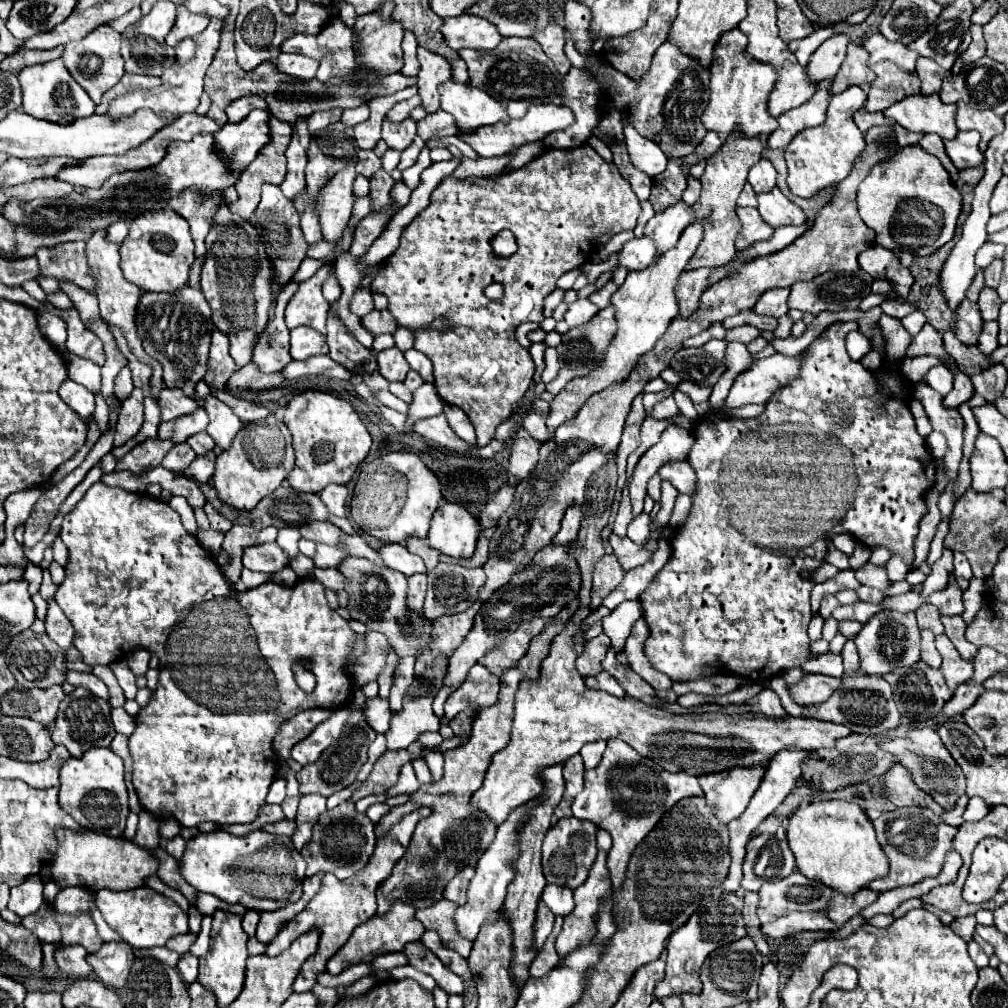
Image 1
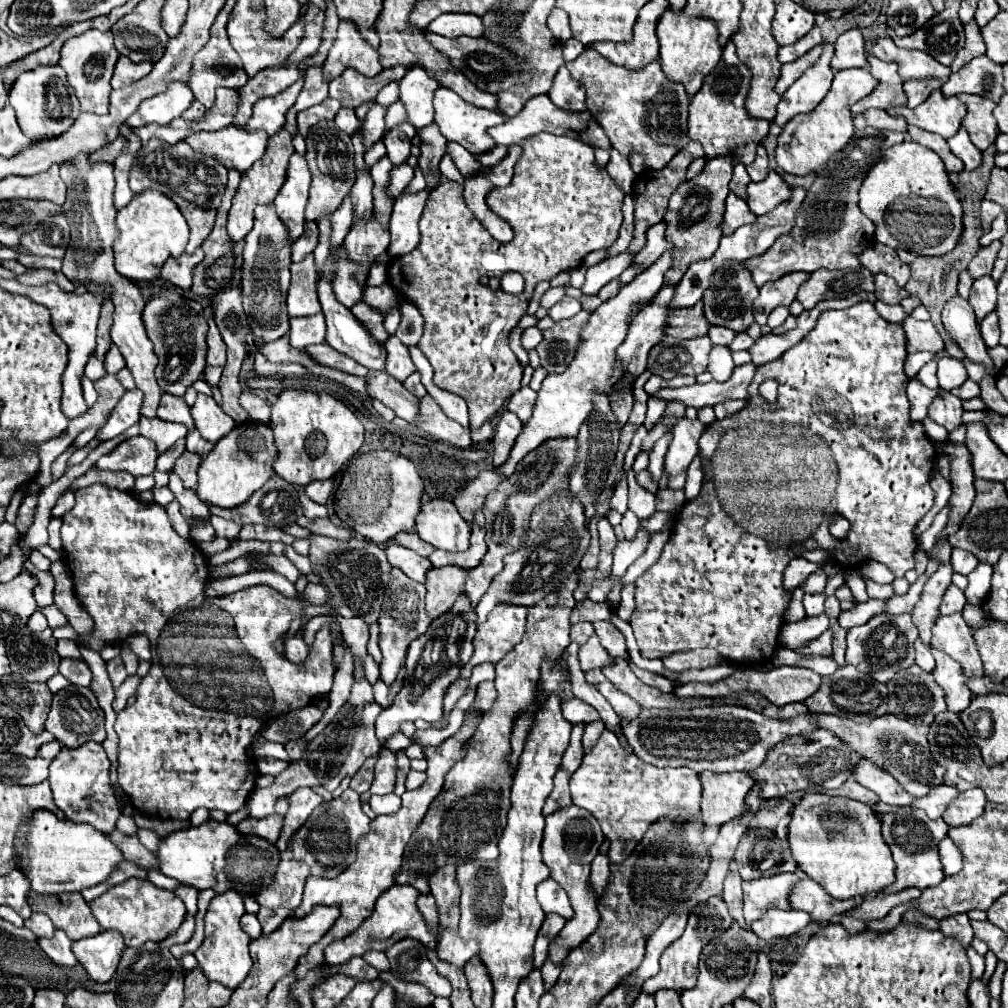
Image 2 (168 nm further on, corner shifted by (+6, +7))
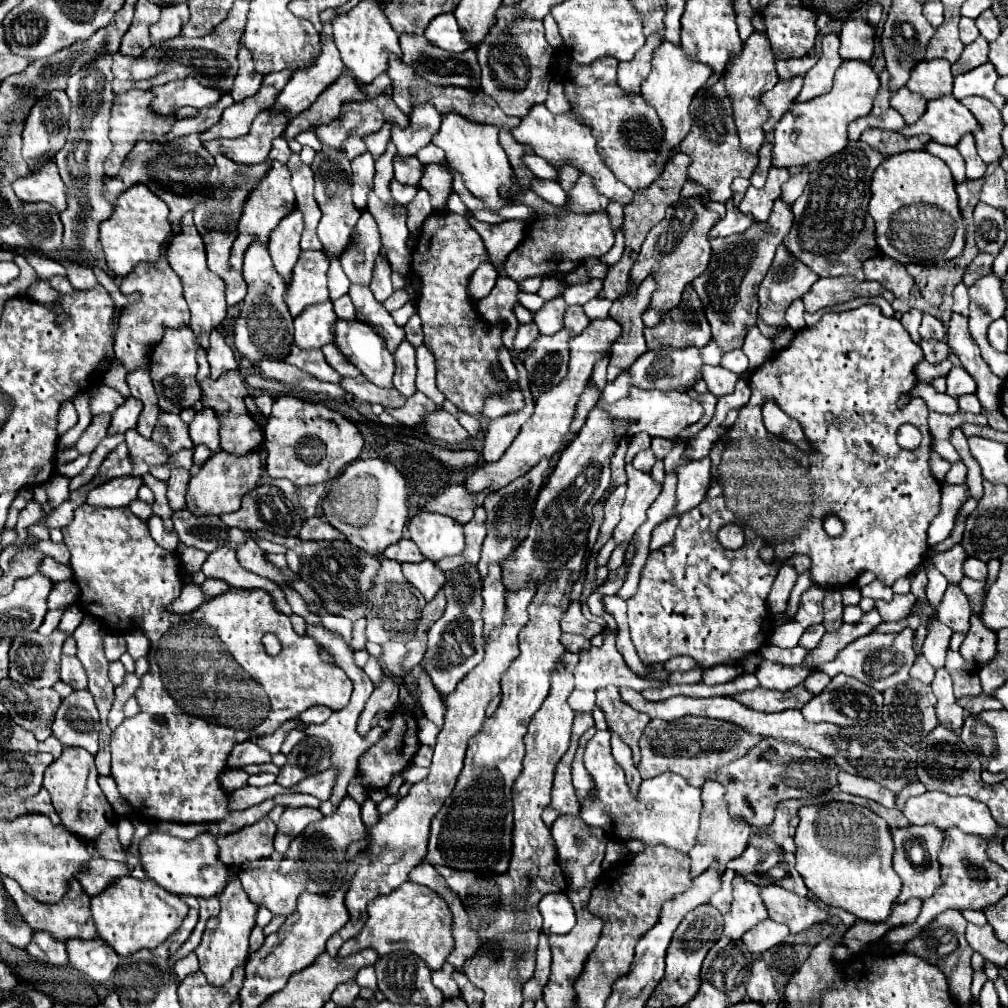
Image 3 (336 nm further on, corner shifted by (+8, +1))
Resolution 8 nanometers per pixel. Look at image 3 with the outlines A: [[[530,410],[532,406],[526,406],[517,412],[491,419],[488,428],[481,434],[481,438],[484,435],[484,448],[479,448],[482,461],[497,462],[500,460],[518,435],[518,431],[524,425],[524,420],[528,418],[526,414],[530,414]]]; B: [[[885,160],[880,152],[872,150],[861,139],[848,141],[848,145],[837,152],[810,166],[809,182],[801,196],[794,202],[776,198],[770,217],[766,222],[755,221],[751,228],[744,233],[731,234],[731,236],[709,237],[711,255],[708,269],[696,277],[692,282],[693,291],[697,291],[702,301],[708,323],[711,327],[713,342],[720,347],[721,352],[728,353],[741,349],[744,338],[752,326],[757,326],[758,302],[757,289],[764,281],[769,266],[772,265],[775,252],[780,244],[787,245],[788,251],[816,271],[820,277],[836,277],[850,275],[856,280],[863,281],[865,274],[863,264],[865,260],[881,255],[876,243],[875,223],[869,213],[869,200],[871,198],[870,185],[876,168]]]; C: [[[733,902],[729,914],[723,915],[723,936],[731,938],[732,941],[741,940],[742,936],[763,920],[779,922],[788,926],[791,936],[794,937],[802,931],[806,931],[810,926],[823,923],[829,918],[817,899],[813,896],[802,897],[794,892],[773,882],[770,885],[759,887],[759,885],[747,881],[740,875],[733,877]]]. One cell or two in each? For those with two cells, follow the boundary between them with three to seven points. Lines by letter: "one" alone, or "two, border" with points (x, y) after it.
A: one
B: two, border (793, 203), (791, 205), (791, 212), (794, 222), (784, 236), (783, 243)
C: two, border (760, 888), (758, 890), (760, 899), (769, 918)

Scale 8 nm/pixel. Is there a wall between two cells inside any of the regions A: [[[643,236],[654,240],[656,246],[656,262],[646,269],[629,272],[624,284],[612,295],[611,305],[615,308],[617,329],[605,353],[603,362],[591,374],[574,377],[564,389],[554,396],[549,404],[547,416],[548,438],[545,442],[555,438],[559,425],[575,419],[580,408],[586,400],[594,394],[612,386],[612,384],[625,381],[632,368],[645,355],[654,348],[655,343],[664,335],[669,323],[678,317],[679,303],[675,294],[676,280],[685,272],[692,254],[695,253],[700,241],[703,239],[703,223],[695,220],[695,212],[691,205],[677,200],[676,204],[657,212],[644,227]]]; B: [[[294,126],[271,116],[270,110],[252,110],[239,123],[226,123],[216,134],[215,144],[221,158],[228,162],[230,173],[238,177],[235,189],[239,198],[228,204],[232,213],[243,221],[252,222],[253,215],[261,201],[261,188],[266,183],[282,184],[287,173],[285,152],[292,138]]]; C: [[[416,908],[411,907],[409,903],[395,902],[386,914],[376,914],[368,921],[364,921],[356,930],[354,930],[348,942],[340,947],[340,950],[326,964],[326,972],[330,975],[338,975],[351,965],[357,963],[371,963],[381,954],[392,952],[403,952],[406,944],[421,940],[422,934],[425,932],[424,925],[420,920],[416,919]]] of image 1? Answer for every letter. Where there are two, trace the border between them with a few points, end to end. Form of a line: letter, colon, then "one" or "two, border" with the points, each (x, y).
A: two, border (694, 219), (680, 233), (677, 242), (656, 257)
B: two, border (271, 116), (268, 119), (270, 141), (241, 171), (238, 177)
C: one

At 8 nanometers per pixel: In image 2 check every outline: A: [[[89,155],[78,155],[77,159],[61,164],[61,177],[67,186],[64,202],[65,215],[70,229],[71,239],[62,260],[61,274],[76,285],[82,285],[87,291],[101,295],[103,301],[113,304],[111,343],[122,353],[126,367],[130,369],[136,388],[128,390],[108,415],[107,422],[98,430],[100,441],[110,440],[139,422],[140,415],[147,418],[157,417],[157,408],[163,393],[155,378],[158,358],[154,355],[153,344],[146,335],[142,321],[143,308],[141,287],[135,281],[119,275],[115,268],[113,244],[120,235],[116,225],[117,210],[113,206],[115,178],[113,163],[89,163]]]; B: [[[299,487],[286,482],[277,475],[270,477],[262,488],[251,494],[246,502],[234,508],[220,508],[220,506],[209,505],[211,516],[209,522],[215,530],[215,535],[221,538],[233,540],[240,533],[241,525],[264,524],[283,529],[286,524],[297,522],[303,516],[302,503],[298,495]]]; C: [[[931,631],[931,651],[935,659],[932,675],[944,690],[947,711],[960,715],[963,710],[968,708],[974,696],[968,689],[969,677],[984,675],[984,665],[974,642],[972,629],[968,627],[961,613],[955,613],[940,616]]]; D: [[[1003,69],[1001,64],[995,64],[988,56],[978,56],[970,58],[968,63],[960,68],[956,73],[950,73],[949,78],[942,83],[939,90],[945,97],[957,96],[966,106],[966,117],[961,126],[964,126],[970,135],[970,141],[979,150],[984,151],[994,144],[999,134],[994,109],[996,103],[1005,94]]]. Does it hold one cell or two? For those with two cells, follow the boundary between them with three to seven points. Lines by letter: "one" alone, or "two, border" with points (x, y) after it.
A: two, border (136, 387), (143, 394), (139, 408), (141, 414)
B: two, border (211, 515), (232, 519), (240, 525)
C: two, border (931, 647), (938, 647), (950, 655), (961, 666), (968, 677)
D: two, border (956, 95), (960, 92), (973, 93), (991, 99), (995, 103)

